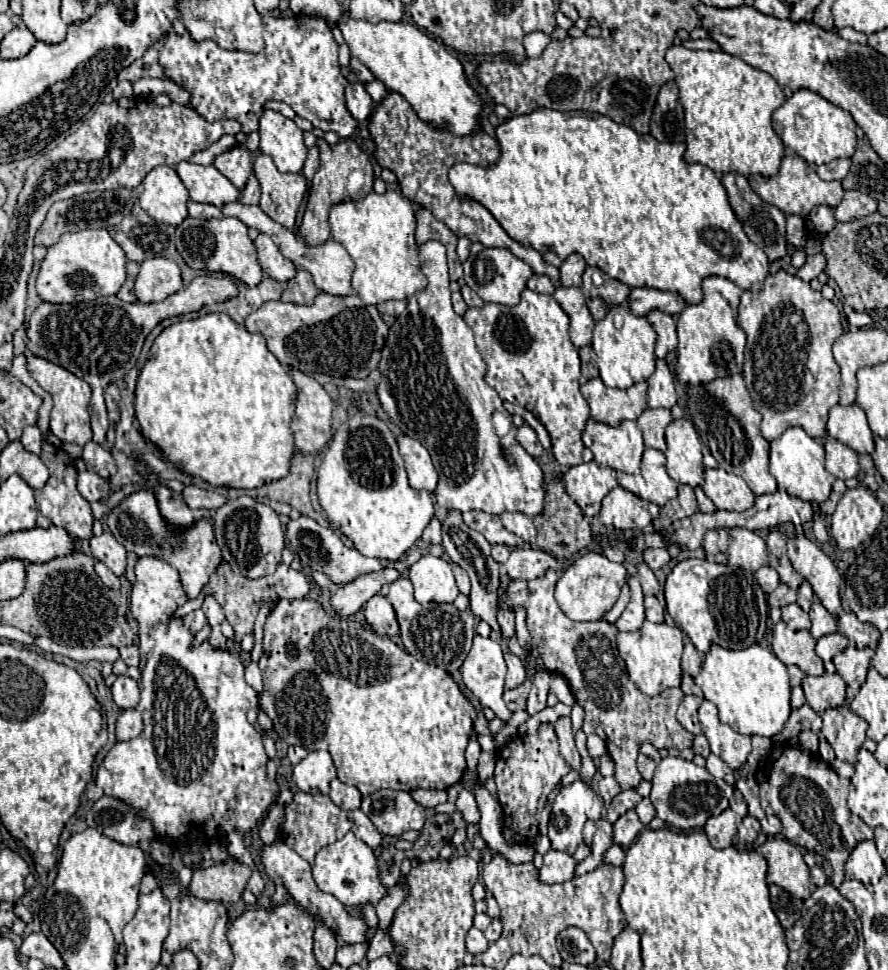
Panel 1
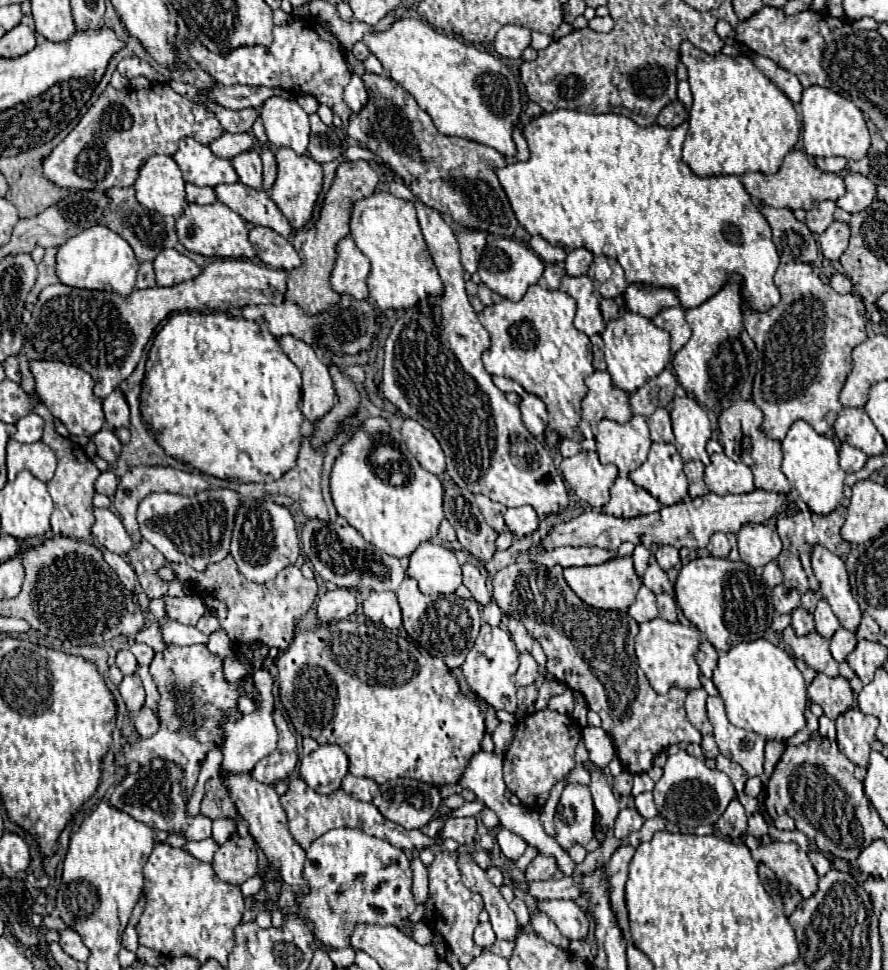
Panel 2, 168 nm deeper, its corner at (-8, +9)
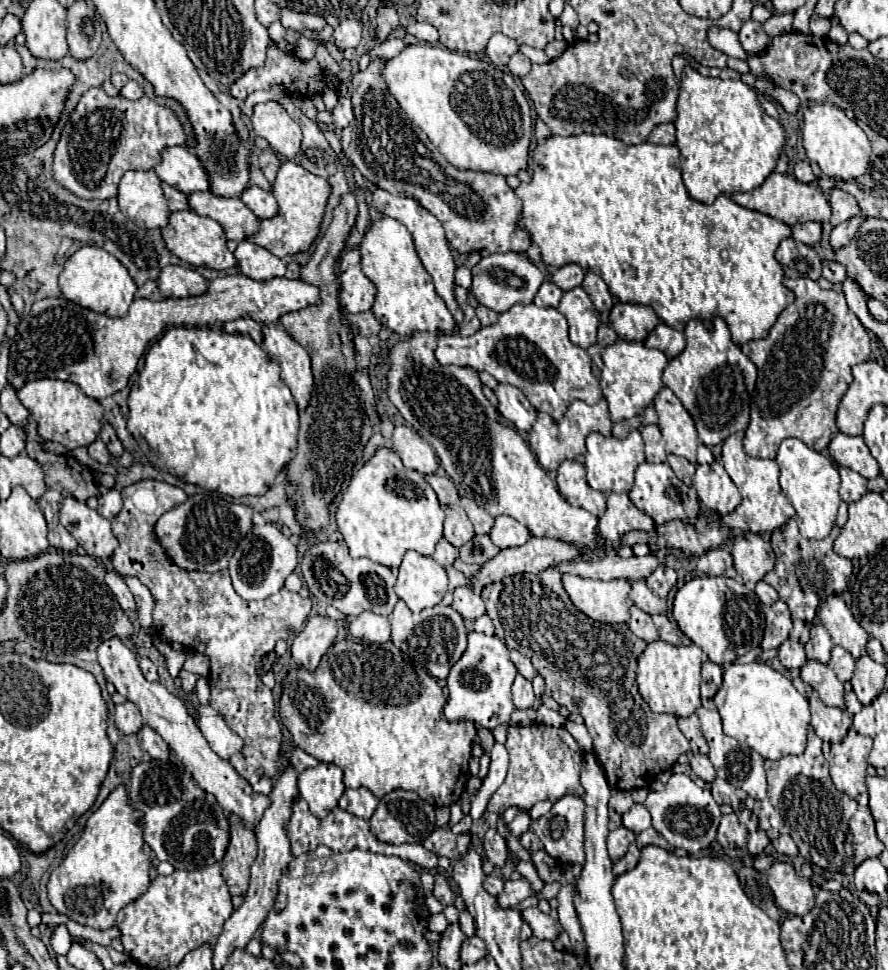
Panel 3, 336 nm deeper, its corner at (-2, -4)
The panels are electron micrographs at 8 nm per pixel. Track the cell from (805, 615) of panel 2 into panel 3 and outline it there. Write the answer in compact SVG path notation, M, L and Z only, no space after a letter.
M787 639L787 643L783 643L783 645L779 647L777 657L779 657L781 665L787 667L787 669L801 669L801 667L807 663L803 645L797 643L797 641L793 641L793 639Z

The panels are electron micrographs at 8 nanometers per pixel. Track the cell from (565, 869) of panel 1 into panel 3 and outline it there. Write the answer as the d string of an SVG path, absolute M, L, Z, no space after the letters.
M507 879L503 883L503 891L501 895L497 895L495 903L499 909L515 909L515 905L519 905L523 899L531 897L533 895L533 887L527 879L517 879L517 881L511 881Z

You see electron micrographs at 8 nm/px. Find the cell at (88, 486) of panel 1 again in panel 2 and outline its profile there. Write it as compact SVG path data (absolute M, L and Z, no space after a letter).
M109 468L107 472L101 472L101 474L99 474L99 478L95 480L95 492L105 494L105 496L109 496L109 498L113 498L115 488L117 488L117 482L119 482L119 478L117 478L117 476L113 474L113 470Z

